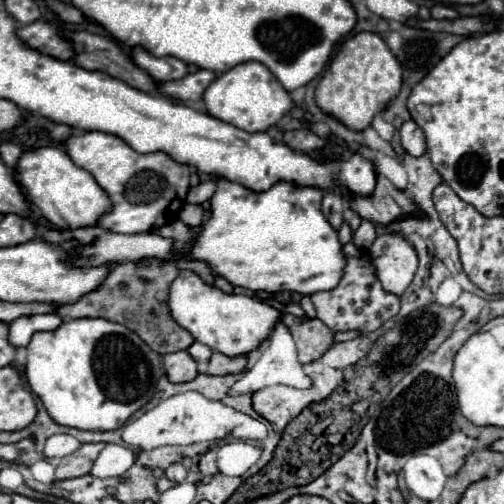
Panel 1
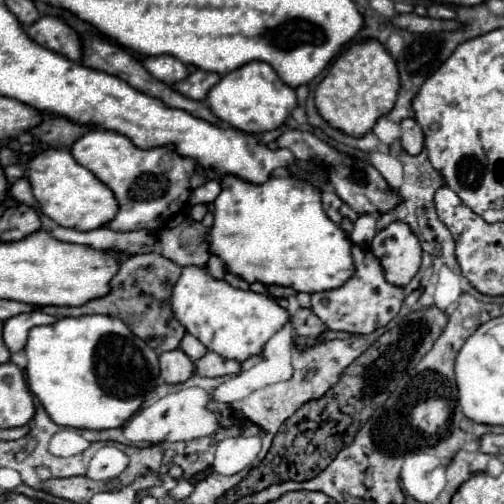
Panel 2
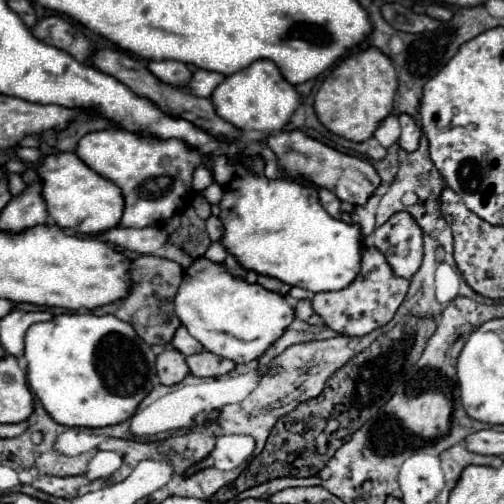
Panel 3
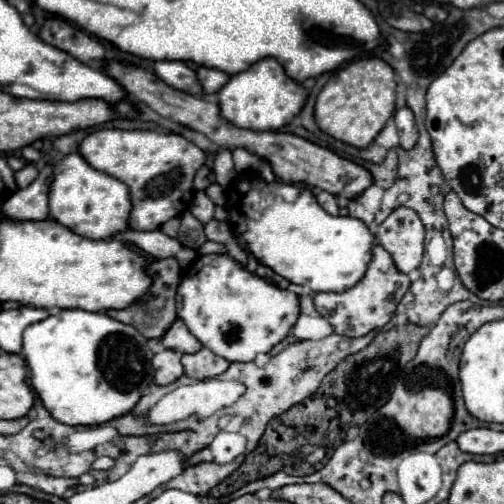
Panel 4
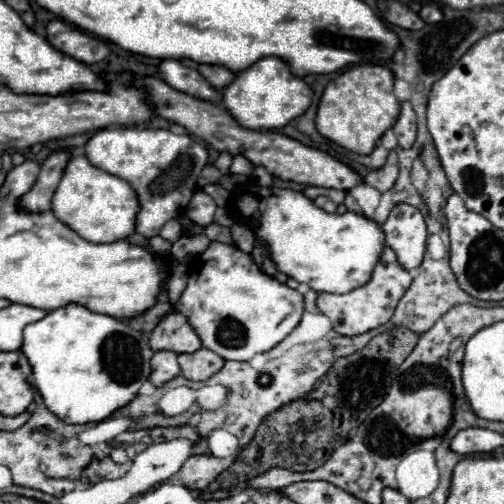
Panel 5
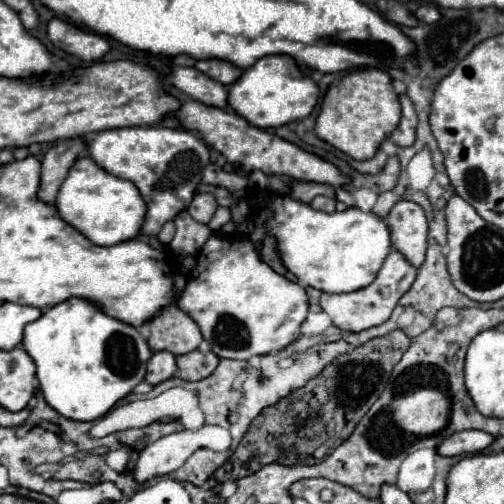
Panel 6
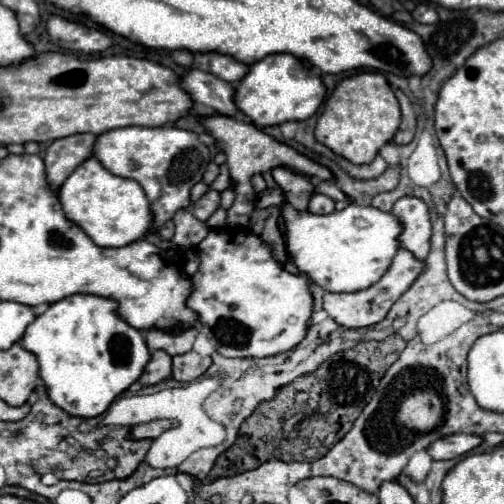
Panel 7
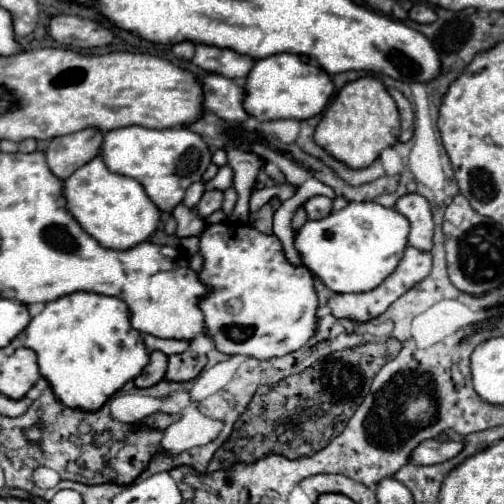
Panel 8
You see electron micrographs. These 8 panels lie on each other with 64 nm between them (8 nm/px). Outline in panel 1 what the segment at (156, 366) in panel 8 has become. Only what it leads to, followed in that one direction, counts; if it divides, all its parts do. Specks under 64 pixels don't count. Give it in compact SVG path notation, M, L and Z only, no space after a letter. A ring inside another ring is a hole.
M174 352L174 354L164 354L164 368L166 368L166 378L170 382L190 382L198 376L196 362L188 352Z

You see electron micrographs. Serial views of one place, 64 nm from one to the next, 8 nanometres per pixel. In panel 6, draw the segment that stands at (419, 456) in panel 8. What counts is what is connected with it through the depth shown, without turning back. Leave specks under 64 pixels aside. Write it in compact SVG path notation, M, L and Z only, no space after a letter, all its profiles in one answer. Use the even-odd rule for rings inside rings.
M464 430L456 432L450 438L442 440L436 446L436 454L440 456L464 456L464 454L474 454L484 450L494 442L494 436L480 432L480 430Z

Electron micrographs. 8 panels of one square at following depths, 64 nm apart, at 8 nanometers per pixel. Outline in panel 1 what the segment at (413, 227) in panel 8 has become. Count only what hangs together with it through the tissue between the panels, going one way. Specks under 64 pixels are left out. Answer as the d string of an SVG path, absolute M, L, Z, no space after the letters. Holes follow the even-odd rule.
M382 234L374 240L370 254L384 290L400 296L418 268L418 256L412 244L400 234Z

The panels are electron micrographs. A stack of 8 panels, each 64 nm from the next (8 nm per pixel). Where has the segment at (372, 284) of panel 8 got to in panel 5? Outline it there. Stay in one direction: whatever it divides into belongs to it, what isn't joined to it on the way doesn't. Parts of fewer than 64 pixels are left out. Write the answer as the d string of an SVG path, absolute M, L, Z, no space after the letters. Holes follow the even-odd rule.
M246 186L244 196L240 198L238 212L242 218L250 220L254 224L256 236L268 244L270 258L276 262L278 270L286 276L292 276L298 282L308 284L316 292L334 292L334 294L346 294L354 288L364 286L374 266L378 264L382 252L384 252L384 232L382 226L376 224L372 218L366 218L356 212L344 212L344 214L328 214L314 206L312 200L308 200L302 192L294 190L278 190L278 188L260 188L260 186Z

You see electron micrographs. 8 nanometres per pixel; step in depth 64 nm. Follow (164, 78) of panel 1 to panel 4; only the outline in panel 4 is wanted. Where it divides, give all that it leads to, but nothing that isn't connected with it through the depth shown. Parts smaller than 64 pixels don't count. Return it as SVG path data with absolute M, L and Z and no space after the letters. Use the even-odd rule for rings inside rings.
M156 62L154 64L154 72L156 76L160 76L168 86L188 92L192 96L202 96L202 84L198 82L198 76L194 70L190 70L184 62Z

